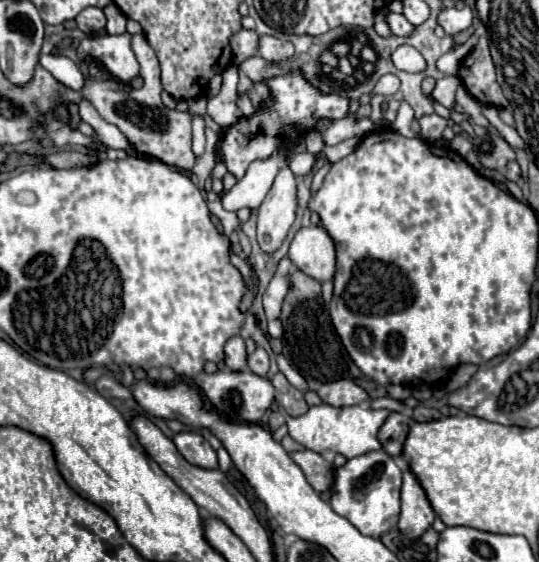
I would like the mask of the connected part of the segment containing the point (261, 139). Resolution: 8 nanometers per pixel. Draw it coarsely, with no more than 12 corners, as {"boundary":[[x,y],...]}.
{"boundary":[[299,72],[267,82],[273,104],[225,130],[235,178],[349,100],[319,94]]}

